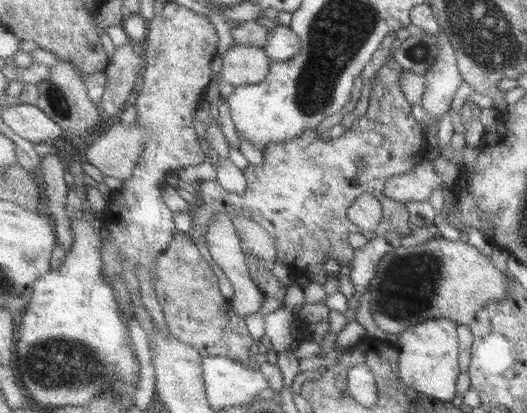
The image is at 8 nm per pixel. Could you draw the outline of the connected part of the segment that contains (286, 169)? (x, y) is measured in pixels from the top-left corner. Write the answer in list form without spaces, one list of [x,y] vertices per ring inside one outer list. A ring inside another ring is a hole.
[[[391,56],[372,84],[370,96],[373,102],[369,112],[339,138],[327,140],[322,137],[321,130],[315,130],[305,131],[299,139],[287,143],[269,145],[262,152],[261,166],[248,164],[244,171],[248,180],[247,192],[227,192],[216,179],[201,181],[198,196],[203,204],[195,206],[191,213],[192,228],[188,234],[212,264],[220,289],[229,300],[234,295],[234,287],[212,257],[206,239],[211,221],[221,213],[255,221],[275,240],[277,258],[281,258],[284,264],[304,269],[311,264],[323,264],[326,258],[333,258],[339,264],[351,264],[356,250],[349,244],[349,236],[361,230],[349,220],[348,211],[365,193],[373,194],[383,203],[378,236],[389,232],[403,233],[404,236],[413,233],[406,203],[387,198],[383,193],[389,179],[413,171],[425,159],[423,126],[415,120],[413,104],[406,98],[399,82],[405,72]],[[358,160],[363,161],[362,169],[357,168]]]

